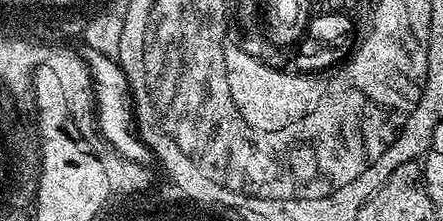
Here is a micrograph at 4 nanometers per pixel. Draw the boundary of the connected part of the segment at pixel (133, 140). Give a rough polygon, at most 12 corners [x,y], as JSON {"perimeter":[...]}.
{"perimeter":[[83,44],[98,130],[126,160],[154,169],[134,96],[115,58]]}

